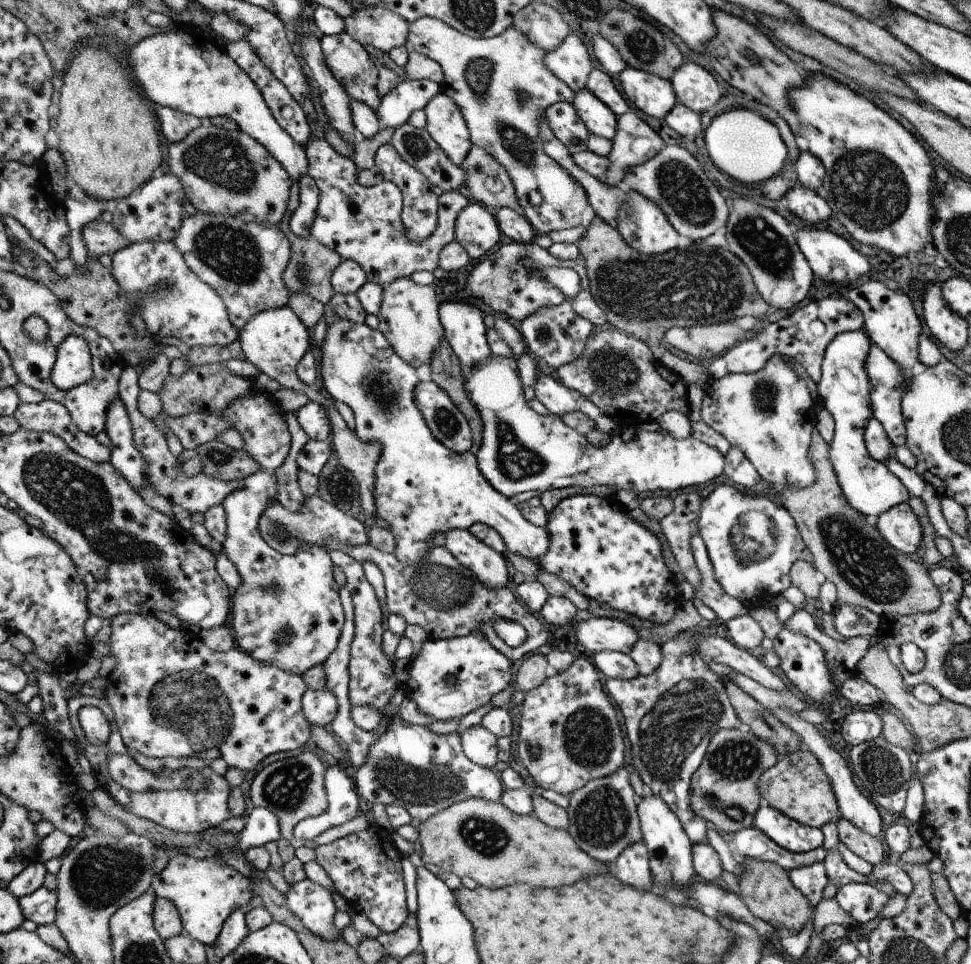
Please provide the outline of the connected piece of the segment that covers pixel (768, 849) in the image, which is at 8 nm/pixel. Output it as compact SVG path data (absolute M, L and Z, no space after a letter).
M754 825L745 830L734 832L728 846L734 856L739 859L772 862L772 864L778 864L780 868L784 868L788 872L796 868L818 864L823 862L826 857L826 848L824 848L824 845L802 854L788 852L778 846L778 844L775 844Z

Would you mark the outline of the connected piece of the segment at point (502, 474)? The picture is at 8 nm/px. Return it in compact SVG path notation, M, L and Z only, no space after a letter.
M512 355L508 358L502 358L502 356L490 356L488 360L484 363L478 364L476 367L470 367L464 370L464 390L466 396L472 402L472 405L476 408L476 411L480 414L480 419L482 420L482 442L480 444L480 450L475 455L477 457L478 465L480 466L481 476L486 478L486 481L493 486L497 492L500 492L503 496L512 498L513 496L523 493L523 492L542 492L550 491L553 489L568 488L573 486L580 487L592 487L592 486L611 486L615 491L627 490L632 491L636 495L642 494L642 492L658 492L660 490L663 494L666 492L672 492L675 490L684 490L684 488L690 488L690 486L698 486L699 484L704 484L709 480L714 480L723 474L724 466L726 465L725 456L722 455L716 448L708 446L700 440L696 440L694 436L688 436L684 440L674 439L672 436L662 434L662 432L653 431L640 431L634 430L632 428L620 428L613 433L612 438L606 446L600 446L590 444L588 438L577 432L576 429L569 428L560 417L554 414L542 416L540 413L534 412L534 410L529 406L528 402L525 400L525 390L522 385L520 378L520 370L517 368L517 358Z

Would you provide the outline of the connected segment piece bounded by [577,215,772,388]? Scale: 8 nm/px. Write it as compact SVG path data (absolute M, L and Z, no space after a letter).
M596 215L577 246L580 255L586 260L589 288L592 290L594 301L604 310L608 322L618 331L633 334L635 338L642 340L650 348L655 360L665 369L682 376L682 381L687 386L698 384L703 388L704 384L712 379L704 368L700 372L700 368L694 366L690 360L678 360L662 346L662 338L664 339L664 334L670 328L722 324L746 315L762 319L772 311L756 290L748 267L730 250L707 246L705 241L701 246L693 244L665 254L647 256L634 251L634 248L622 239L617 229Z

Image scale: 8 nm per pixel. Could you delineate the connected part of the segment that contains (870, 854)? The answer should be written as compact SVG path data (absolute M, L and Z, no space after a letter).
M843 817L837 822L840 843L859 858L876 867L884 860L884 846L880 837L862 832L858 826Z

